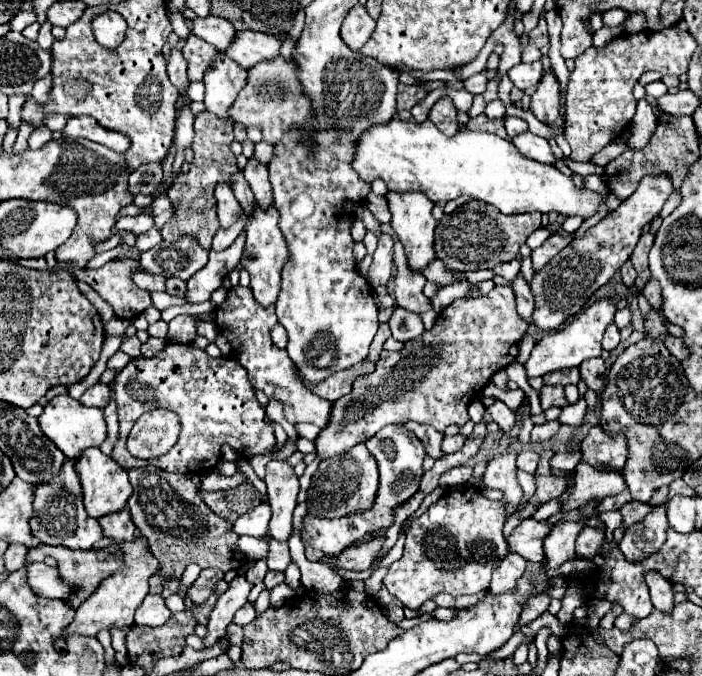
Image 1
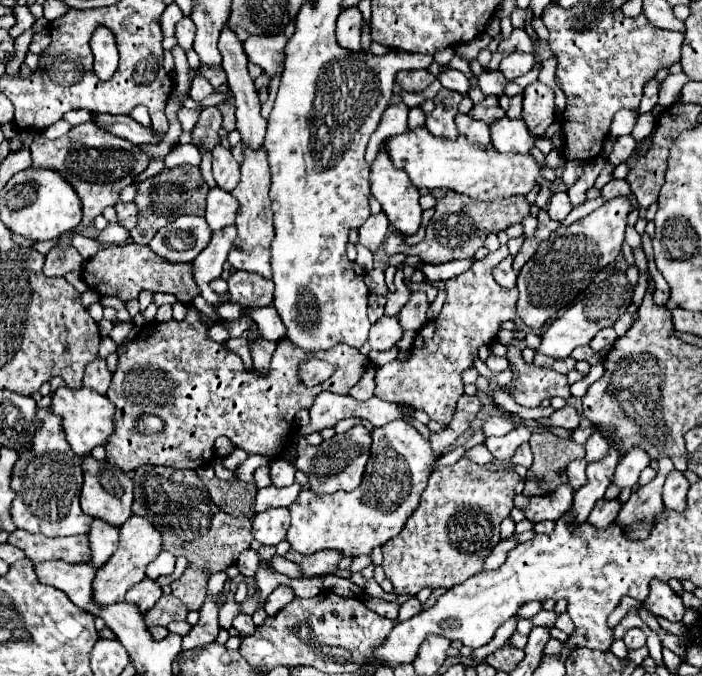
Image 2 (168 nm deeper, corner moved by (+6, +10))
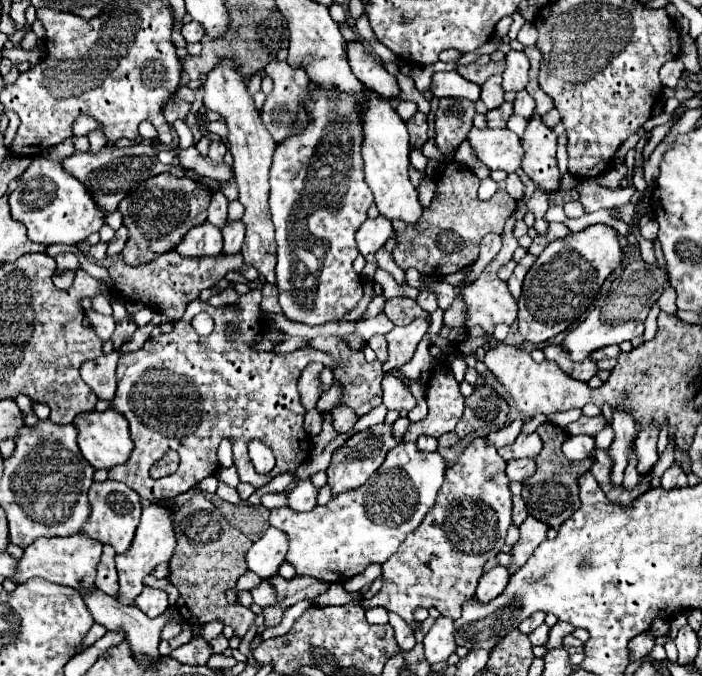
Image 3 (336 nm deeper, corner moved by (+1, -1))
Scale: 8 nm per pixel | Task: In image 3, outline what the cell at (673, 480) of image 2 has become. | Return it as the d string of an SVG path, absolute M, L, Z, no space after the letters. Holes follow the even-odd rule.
M674 459L674 463L664 471L662 475L662 487L672 489L672 487L686 487L686 471L682 469L682 463Z

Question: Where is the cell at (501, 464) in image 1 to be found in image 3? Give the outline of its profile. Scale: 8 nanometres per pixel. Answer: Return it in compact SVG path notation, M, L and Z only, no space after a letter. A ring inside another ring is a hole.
M520 433L512 445L498 449L498 453L506 461L520 459L520 457L536 457L540 451L542 451L542 441L536 433Z

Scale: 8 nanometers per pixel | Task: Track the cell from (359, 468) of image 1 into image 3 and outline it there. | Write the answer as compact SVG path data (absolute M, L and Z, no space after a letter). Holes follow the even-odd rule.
M378 423L362 433L356 433L354 437L350 437L340 449L334 451L332 455L332 463L326 469L328 473L328 483L332 485L332 493L338 495L342 491L350 491L354 487L362 487L362 483L384 463L384 457L390 449L394 449L400 443L400 439L396 439L392 435L392 425L390 423Z

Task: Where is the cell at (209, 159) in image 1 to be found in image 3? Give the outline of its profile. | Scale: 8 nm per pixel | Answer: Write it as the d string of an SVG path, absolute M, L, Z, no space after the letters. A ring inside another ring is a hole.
M162 173L140 183L118 205L118 211L122 213L122 223L128 229L128 241L122 249L124 263L142 265L160 257L166 251L176 249L192 227L206 221L210 197L210 187L204 183L196 183L190 177L178 179L174 175Z

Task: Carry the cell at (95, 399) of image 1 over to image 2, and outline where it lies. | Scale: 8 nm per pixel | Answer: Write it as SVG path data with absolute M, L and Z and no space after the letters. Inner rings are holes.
M97 358L91 364L87 364L85 368L85 376L83 376L83 386L97 390L99 394L105 394L111 382L111 372L107 370L105 360Z

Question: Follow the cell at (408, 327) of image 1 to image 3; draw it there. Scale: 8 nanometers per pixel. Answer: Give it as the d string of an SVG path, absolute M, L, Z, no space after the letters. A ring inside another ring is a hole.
M430 289L420 291L420 295L418 295L416 301L418 301L418 305L420 305L424 311L436 311L436 309L438 309L438 297L436 297L436 293L430 291Z

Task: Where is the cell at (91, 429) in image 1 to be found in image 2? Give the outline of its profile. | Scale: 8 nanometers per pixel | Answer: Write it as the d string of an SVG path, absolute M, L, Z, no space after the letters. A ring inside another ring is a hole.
M57 388L51 394L51 412L63 420L61 424L67 442L79 456L87 456L95 446L105 444L107 438L113 434L113 404L107 396L101 396L89 388Z

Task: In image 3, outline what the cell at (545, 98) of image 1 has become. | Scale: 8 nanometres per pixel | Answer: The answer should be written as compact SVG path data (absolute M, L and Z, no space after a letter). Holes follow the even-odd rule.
M540 117L530 119L522 137L522 171L546 193L560 191L560 171L556 165L556 135Z

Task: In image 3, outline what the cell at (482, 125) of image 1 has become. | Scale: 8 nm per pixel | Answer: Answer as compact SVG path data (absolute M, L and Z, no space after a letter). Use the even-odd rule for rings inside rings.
M502 103L498 109L492 109L486 113L486 119L488 119L488 127L498 127L498 129L504 129L506 127L506 121L508 117L512 115L512 105L510 103Z

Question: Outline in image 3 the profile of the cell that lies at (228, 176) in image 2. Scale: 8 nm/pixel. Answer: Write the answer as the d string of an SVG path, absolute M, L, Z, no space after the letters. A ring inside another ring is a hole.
M216 139L216 141L210 141L210 149L208 149L208 157L214 159L216 163L222 163L224 161L224 155L226 155L226 143L222 139Z

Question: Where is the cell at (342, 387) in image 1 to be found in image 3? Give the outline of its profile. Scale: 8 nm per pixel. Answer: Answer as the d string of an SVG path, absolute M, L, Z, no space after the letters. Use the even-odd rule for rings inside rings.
M258 289L240 295L234 305L222 307L212 307L208 301L194 299L172 333L150 337L138 351L122 355L118 363L118 391L112 403L130 423L134 451L124 465L108 471L108 479L126 483L146 501L174 499L196 487L204 477L216 473L216 449L224 437L234 441L234 465L240 481L256 489L282 473L294 473L308 461L312 445L304 431L306 407L300 401L298 379L310 363L328 367L334 359L312 347L288 355L256 351L252 345L266 327L266 321L262 321L258 313ZM202 311L214 319L214 331L208 337L200 337L190 325L192 317ZM226 323L240 327L242 335L238 341L226 341ZM252 439L266 441L276 455L276 467L266 475L256 473L248 457L248 443ZM170 449L180 455L178 471L164 479L152 479L148 473L150 467Z

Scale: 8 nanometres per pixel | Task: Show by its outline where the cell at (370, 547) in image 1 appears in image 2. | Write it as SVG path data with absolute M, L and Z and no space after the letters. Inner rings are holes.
M289 550L289 552L285 554L285 558L291 560L291 562L301 564L303 574L305 574L307 578L313 578L313 576L337 572L339 562L343 560L343 552L339 552L339 550L323 550L323 552L315 552L315 554L309 554L309 556L303 556L303 554L299 554L299 552Z

